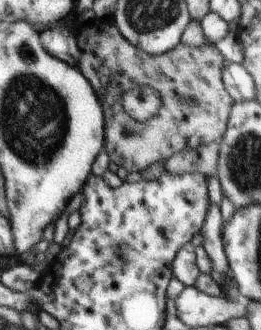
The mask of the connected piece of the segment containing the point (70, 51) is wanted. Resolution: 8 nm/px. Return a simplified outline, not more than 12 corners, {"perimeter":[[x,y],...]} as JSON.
{"perimeter":[[73,31],[39,33],[48,54],[76,66],[80,57]]}

